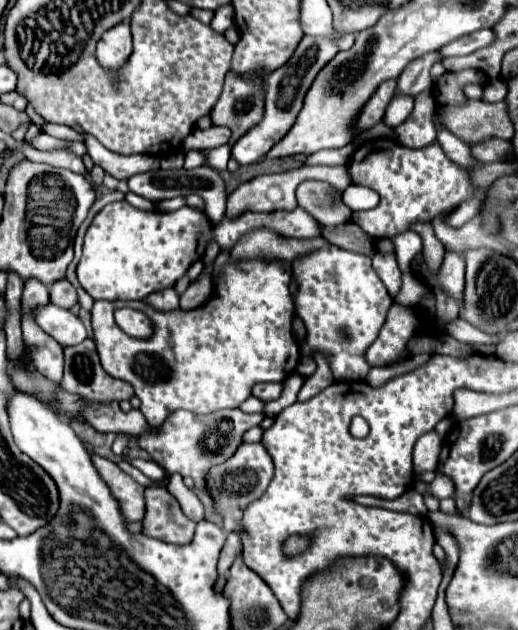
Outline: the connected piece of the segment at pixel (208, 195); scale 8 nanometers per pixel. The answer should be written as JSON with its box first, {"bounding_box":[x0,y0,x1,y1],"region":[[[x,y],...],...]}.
{"bounding_box":[129,166,225,224],"region":[[[199,166],[195,170],[149,170],[149,172],[143,172],[143,174],[135,174],[129,178],[129,190],[151,200],[151,202],[161,202],[161,200],[167,200],[167,198],[175,198],[175,196],[189,196],[189,194],[199,194],[205,204],[207,204],[207,218],[209,222],[219,224],[221,218],[223,218],[223,212],[225,212],[225,184],[219,176],[217,170],[209,168],[209,166]]]}

